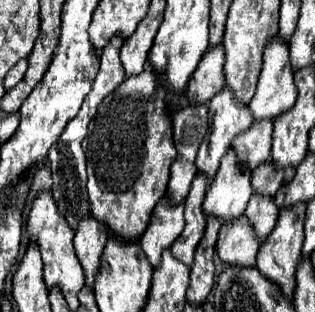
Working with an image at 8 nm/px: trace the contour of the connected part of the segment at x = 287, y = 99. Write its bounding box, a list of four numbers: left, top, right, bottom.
[248,36,296,120]

